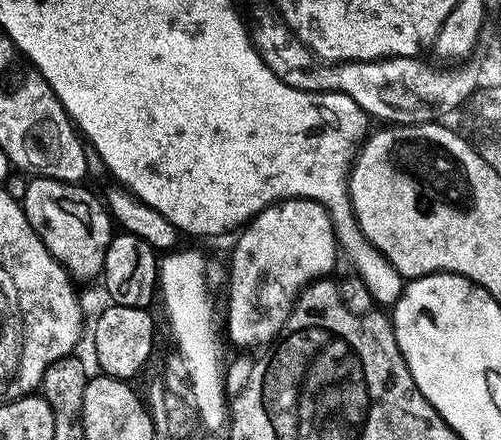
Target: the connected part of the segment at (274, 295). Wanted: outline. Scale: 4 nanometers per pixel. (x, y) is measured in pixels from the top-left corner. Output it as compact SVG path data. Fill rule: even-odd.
M289 198L276 205L266 206L262 212L255 215L246 226L242 227L239 239L235 242L235 251L231 254L231 295L227 298L227 334L235 346L263 346L274 343L283 332L283 326L291 310L295 306L295 299L303 292L304 286L322 279L335 266L335 250L337 254L337 243L335 241L335 226L331 223L331 211L322 202L314 202L311 198Z

